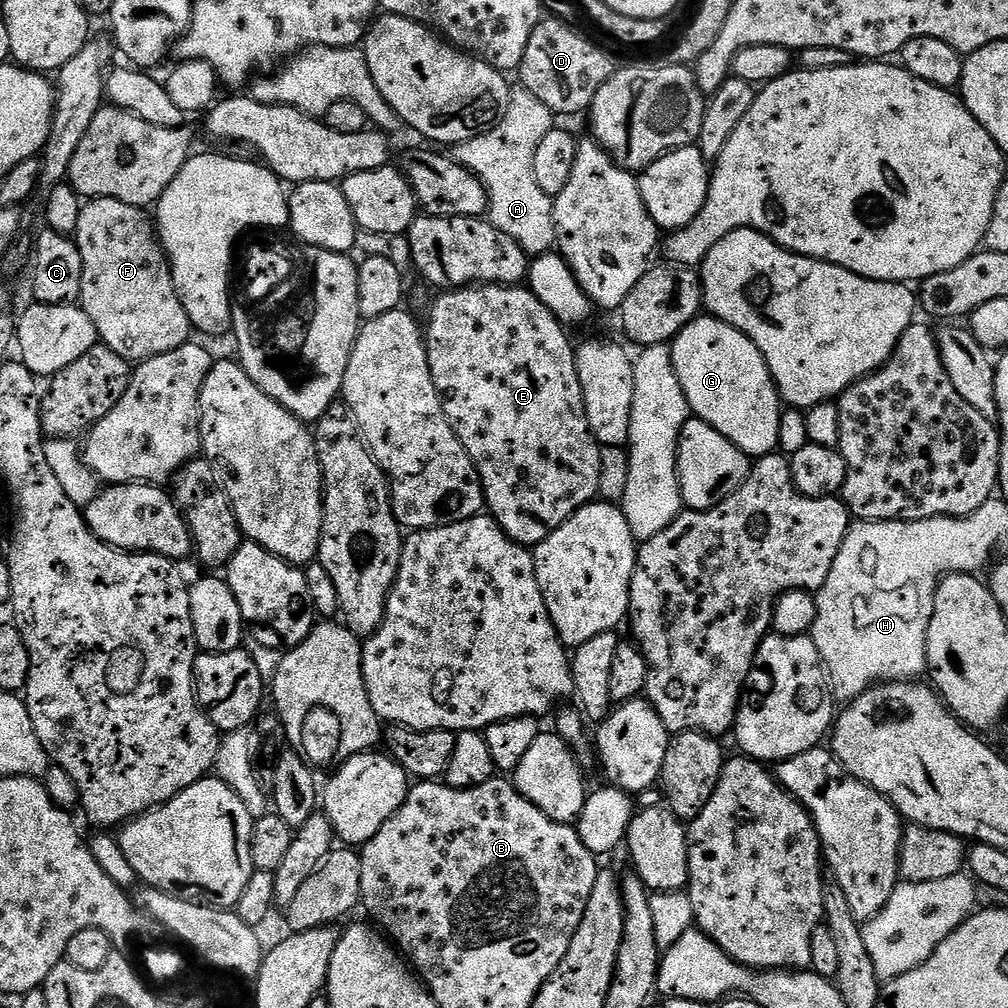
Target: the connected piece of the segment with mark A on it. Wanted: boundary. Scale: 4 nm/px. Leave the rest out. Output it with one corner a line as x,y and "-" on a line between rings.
522,86
512,88
507,112
495,127
478,138
455,145
450,155
482,181
488,191
487,219
502,234
510,234
518,246
535,258
556,248
556,223
552,220
553,197
540,185
534,166
538,143
555,127
555,115

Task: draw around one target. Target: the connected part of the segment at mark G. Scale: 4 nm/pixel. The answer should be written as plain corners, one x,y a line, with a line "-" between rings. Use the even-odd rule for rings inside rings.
701,314
684,327
675,340
671,341
672,361
678,374
678,382
688,399
691,415
698,420
705,420
714,430
718,430
734,446
738,446
750,458
768,458
780,440
780,391
776,389
774,378
766,366
766,358
734,326
722,322
716,316

